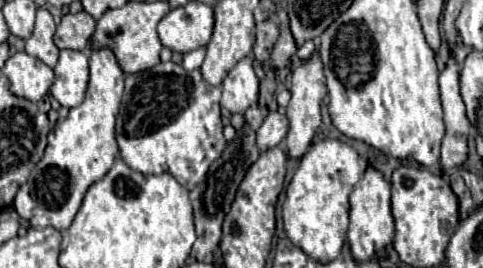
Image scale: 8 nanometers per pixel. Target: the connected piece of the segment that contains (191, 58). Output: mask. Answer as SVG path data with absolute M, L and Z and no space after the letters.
M198 48L198 50L192 50L192 52L184 54L184 62L182 62L182 66L184 66L184 68L190 68L190 70L200 68L202 62L204 62L204 54L206 54L204 48Z

